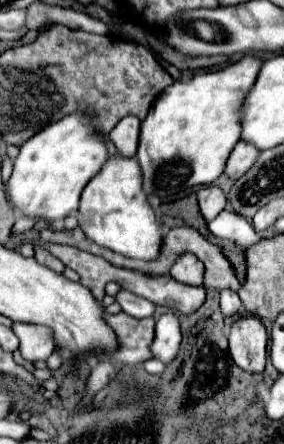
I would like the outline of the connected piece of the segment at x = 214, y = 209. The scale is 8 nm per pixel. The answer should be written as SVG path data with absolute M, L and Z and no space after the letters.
M206 186L198 190L198 202L200 202L200 212L206 218L206 222L214 220L226 206L226 196L220 188L216 186Z

